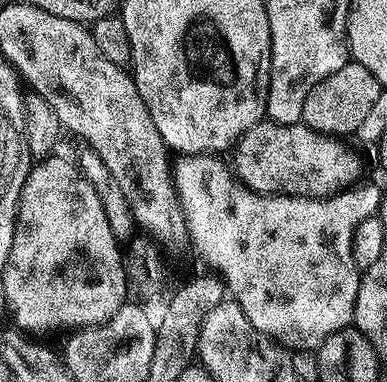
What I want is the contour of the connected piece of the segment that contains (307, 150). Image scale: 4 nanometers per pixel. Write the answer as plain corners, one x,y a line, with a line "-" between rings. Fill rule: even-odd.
263,122
244,133
232,149
232,172
239,184
251,192
268,196
312,196
325,198
357,183
362,162
346,151
341,139
322,136
305,124

